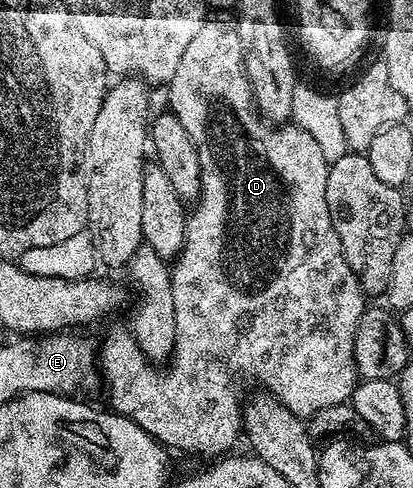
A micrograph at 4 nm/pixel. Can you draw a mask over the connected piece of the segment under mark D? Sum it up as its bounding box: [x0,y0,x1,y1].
[101,17,365,453]

